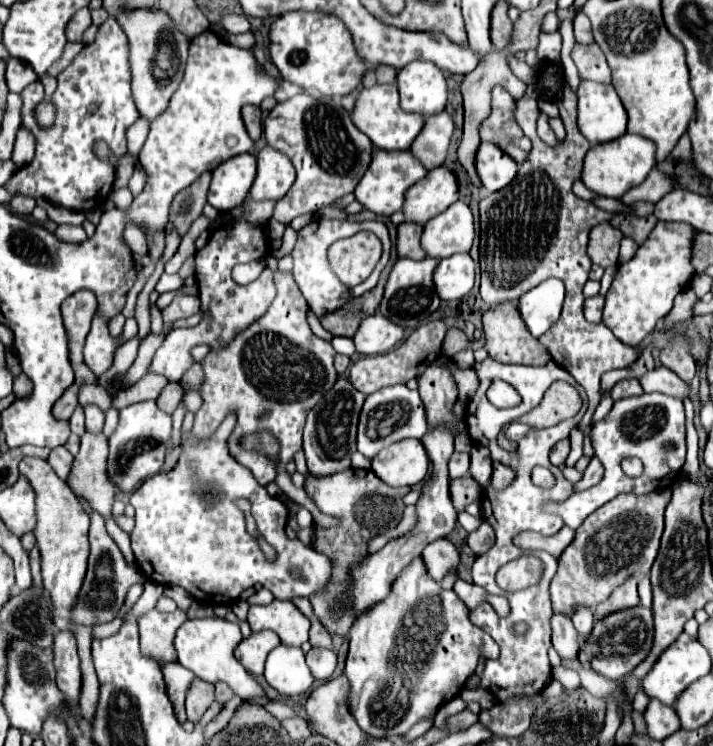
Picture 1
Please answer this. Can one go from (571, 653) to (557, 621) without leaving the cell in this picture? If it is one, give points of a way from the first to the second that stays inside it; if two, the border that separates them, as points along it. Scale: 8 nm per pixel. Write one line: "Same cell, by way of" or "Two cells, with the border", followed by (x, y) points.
Same cell, by way of (563, 644)

